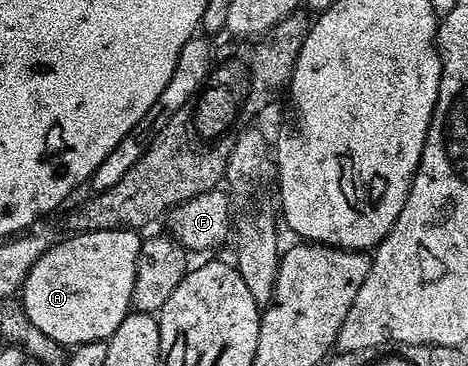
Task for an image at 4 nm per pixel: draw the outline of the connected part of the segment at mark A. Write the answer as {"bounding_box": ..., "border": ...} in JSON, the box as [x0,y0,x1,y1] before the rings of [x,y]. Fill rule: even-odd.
{"bounding_box":[22,229,142,349],"border":[[[132,229],[81,231],[53,242],[24,278],[22,306],[34,329],[68,349],[109,339],[133,306],[142,242],[136,235]]]}

